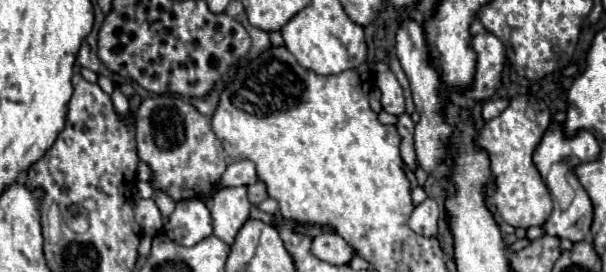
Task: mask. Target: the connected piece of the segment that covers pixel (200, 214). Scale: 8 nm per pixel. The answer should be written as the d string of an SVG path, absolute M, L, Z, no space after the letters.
M184 199L176 203L174 213L164 225L164 233L180 245L196 245L212 235L212 217L204 201Z

